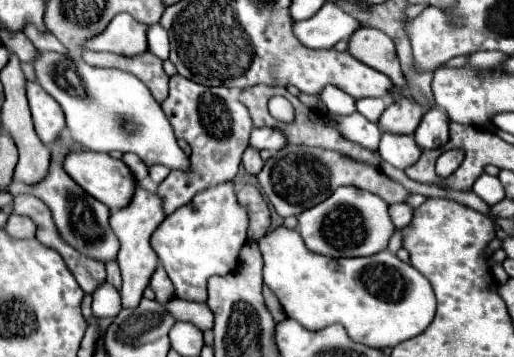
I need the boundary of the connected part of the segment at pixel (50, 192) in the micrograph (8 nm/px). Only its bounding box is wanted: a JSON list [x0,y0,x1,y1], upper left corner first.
[31,139,119,261]

